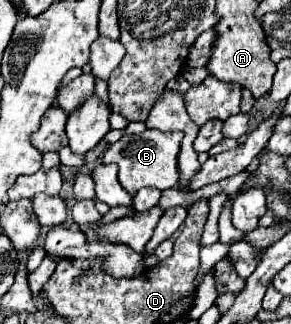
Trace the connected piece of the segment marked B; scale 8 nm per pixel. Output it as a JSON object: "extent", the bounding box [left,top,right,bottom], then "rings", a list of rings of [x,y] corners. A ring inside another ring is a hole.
{"extent":[103,130,183,196],"rings":[[[145,130],[141,134],[123,136],[121,140],[113,142],[107,152],[103,154],[103,162],[119,166],[119,182],[121,186],[133,196],[139,188],[175,188],[179,182],[179,150],[181,150],[183,132],[161,132],[161,130]]]}

